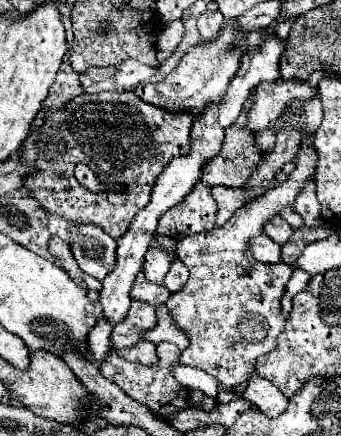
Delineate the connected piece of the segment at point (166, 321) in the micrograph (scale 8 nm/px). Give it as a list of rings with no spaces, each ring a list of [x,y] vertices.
[[[160,305],[157,308],[160,308],[158,312],[158,323],[153,329],[143,331],[143,339],[151,341],[151,343],[171,341],[179,349],[185,349],[189,345],[189,337],[183,331],[179,331],[179,327],[173,325],[173,319],[169,319],[169,311],[165,309],[165,305]]]

